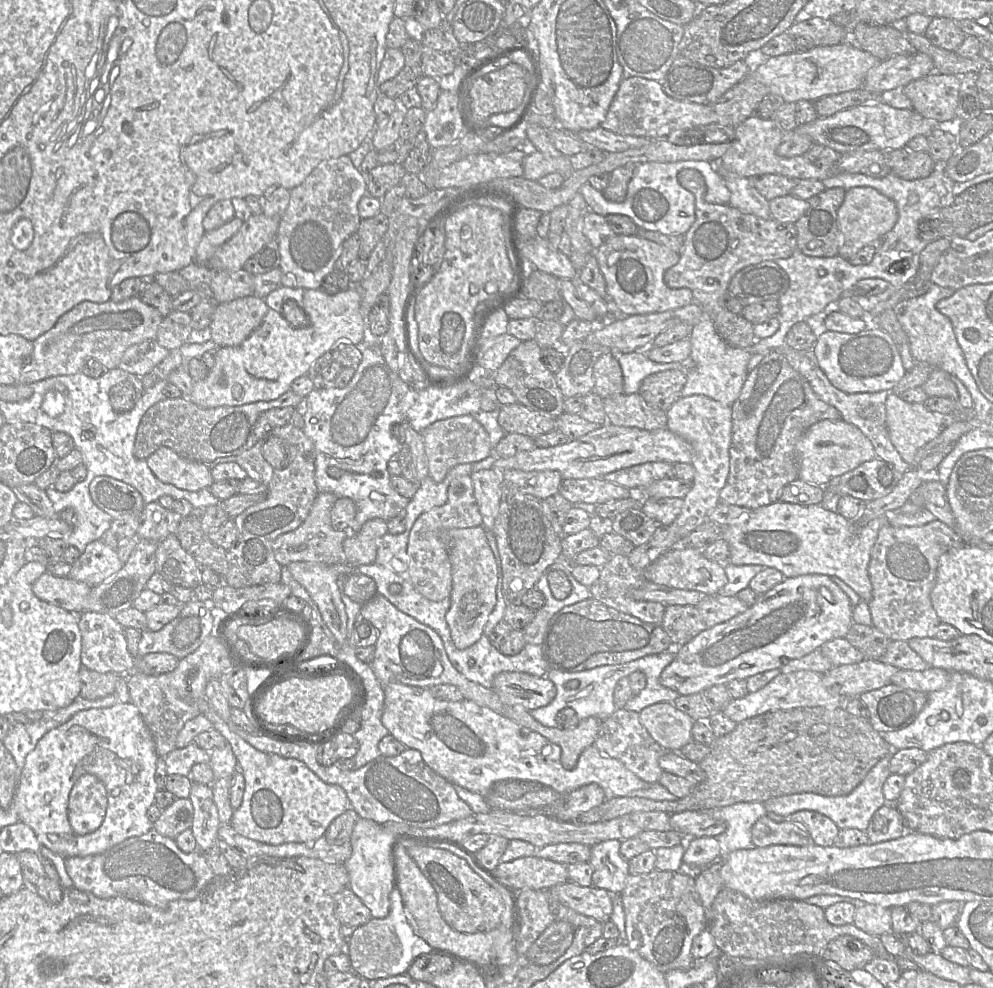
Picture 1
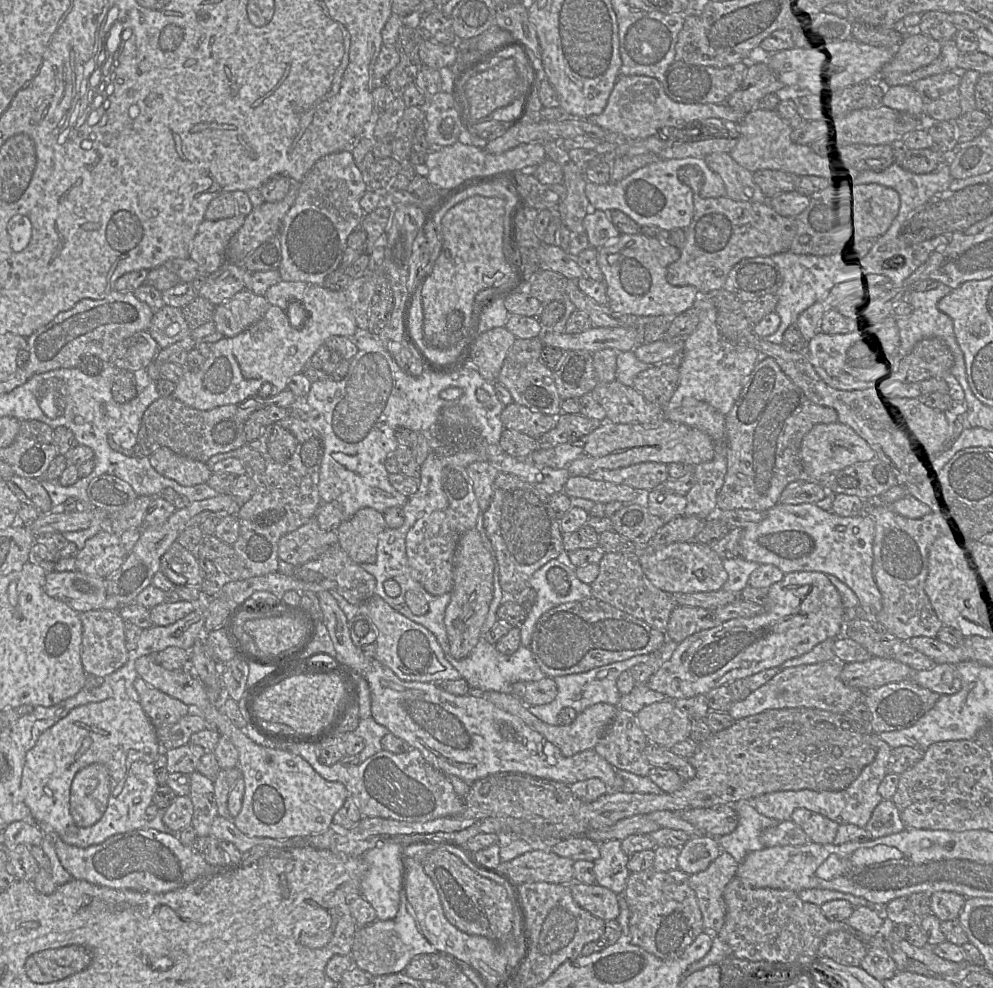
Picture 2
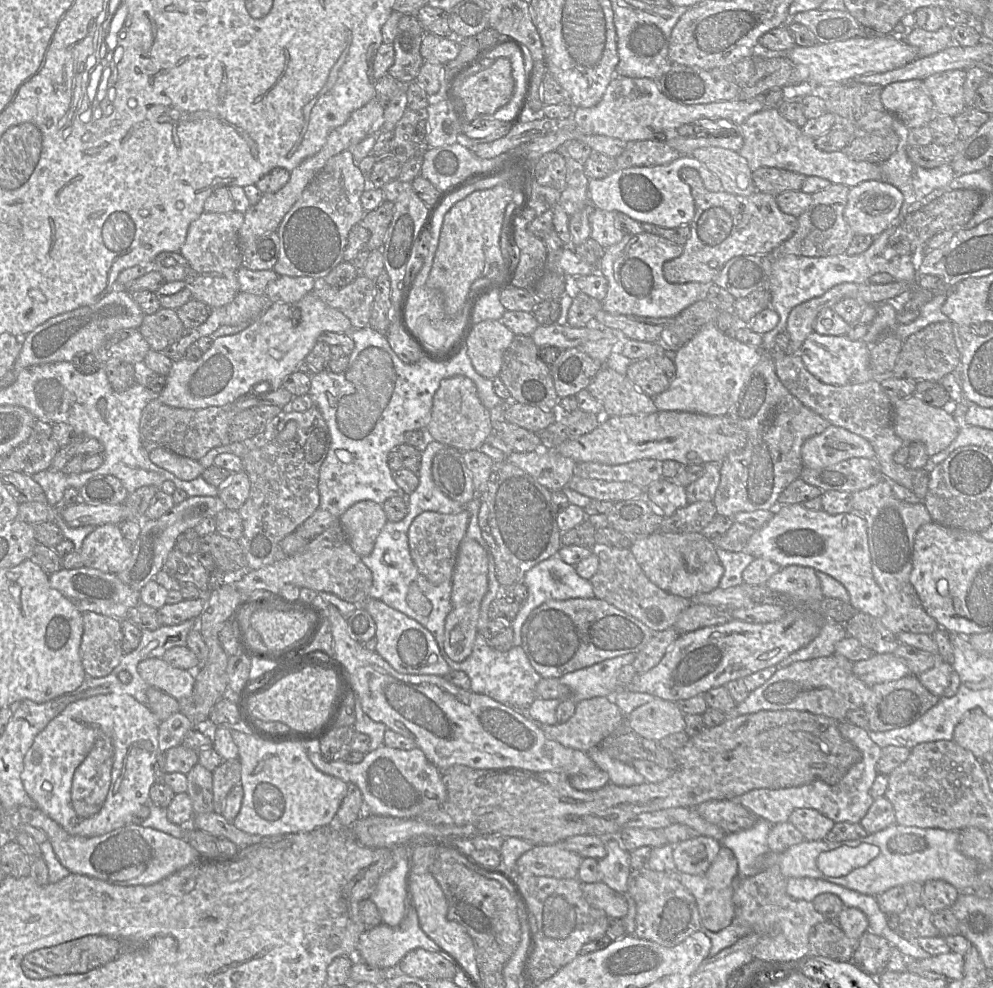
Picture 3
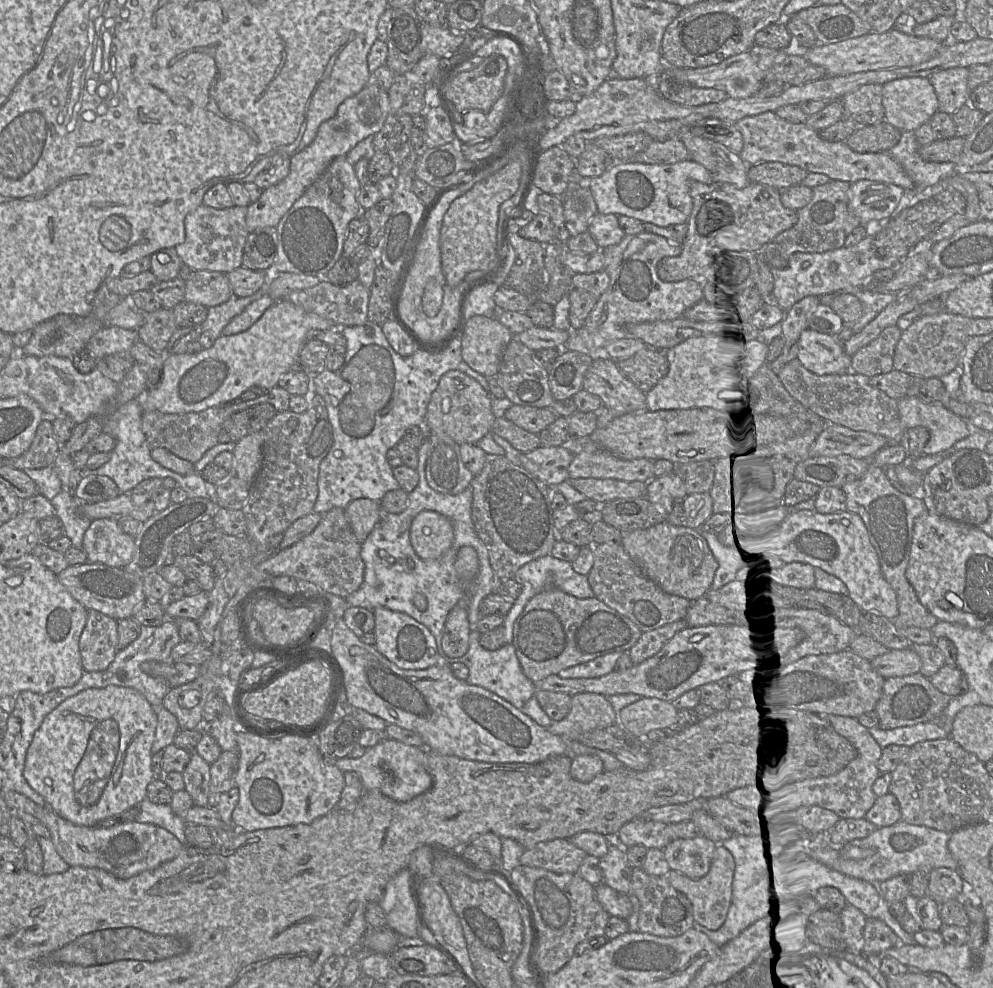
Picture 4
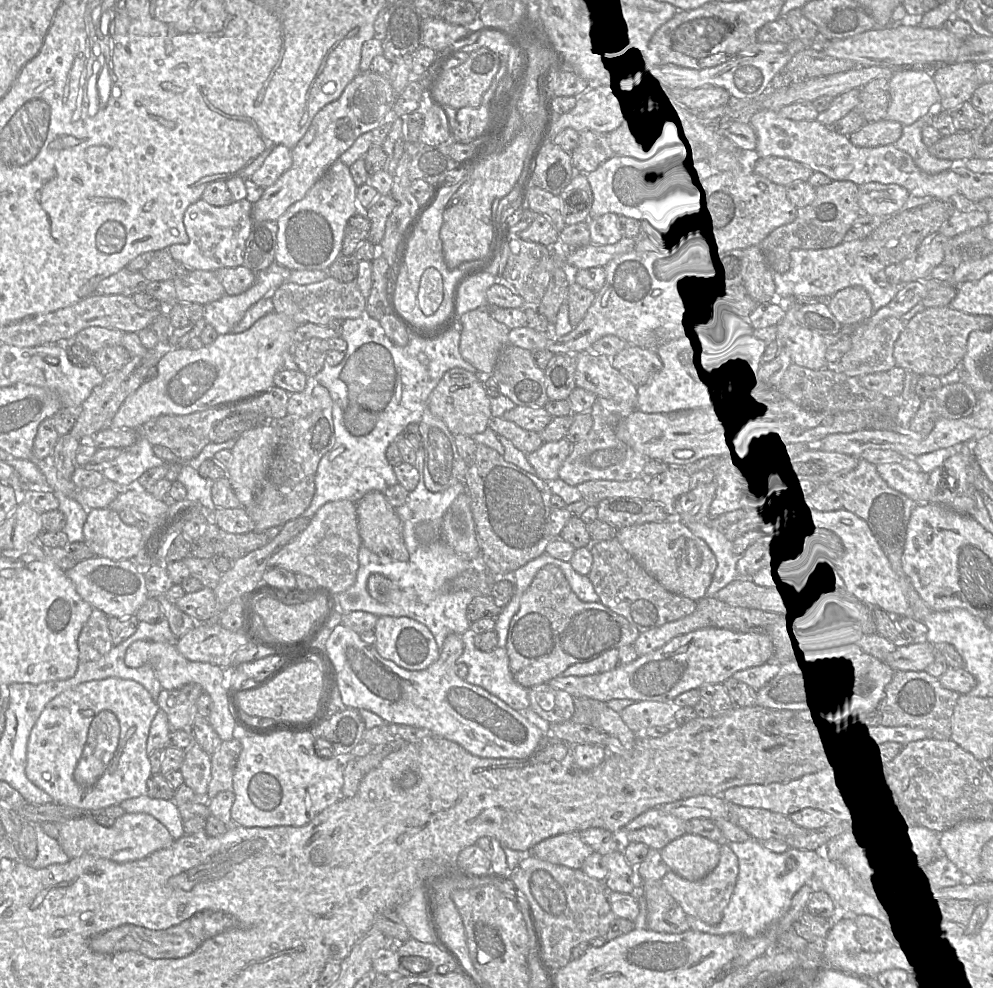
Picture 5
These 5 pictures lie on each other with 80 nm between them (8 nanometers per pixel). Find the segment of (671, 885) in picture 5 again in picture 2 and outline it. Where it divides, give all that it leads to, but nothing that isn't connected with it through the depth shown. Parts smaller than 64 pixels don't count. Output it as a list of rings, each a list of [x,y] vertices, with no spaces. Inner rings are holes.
[[[722,851],[708,868],[689,875],[688,883],[696,894],[702,914],[703,932],[718,936],[726,914],[723,891],[736,875],[738,865],[731,854]]]

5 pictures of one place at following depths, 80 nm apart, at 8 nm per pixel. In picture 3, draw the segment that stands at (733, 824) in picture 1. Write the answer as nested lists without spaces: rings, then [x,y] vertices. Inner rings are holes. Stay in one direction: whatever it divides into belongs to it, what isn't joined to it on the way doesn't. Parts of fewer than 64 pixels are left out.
[[[758,818],[756,823],[745,830],[727,833],[720,840],[721,846],[725,846],[732,850],[738,862],[738,877],[746,877],[755,875],[763,868],[763,857],[770,851],[767,837],[772,824],[765,819]]]

